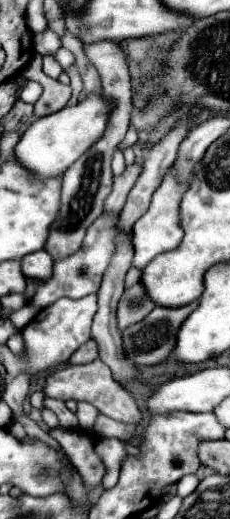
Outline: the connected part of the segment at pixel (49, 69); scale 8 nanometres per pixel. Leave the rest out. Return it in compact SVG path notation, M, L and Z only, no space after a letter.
M47 54L47 56L43 56L43 72L51 78L59 78L59 74L63 70L61 70L61 64L51 54Z

